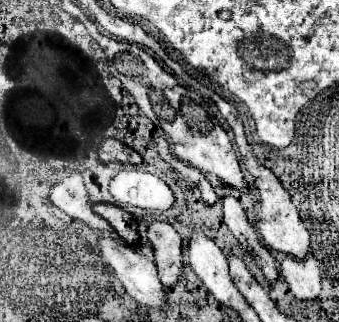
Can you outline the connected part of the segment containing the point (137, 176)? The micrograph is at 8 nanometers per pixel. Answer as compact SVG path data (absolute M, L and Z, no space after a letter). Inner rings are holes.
M119 170L109 184L109 192L119 204L143 210L167 210L173 204L171 188L159 176L139 170Z

